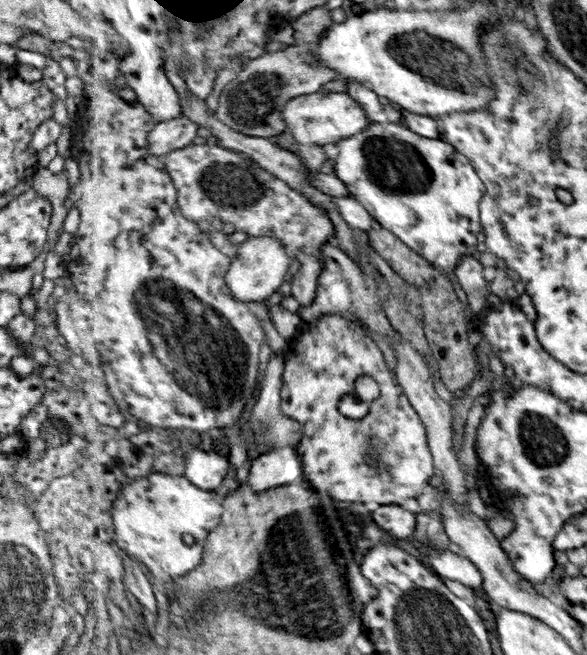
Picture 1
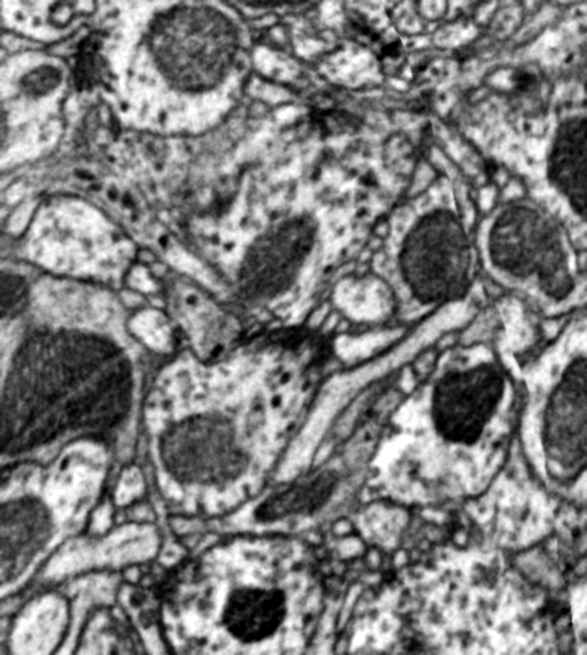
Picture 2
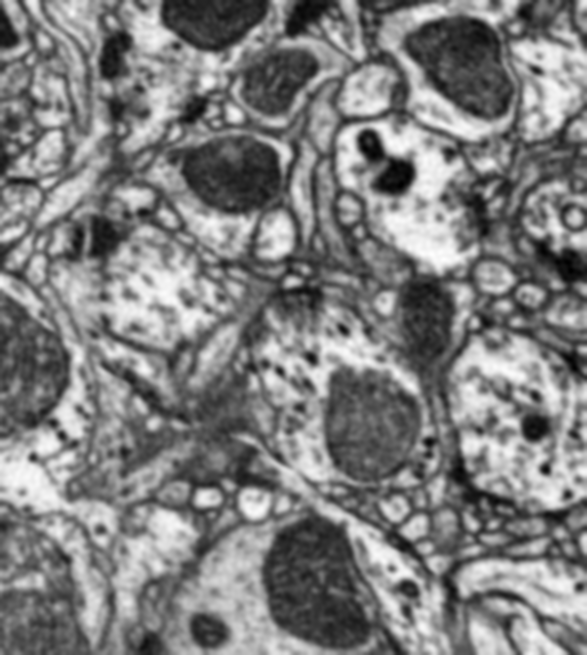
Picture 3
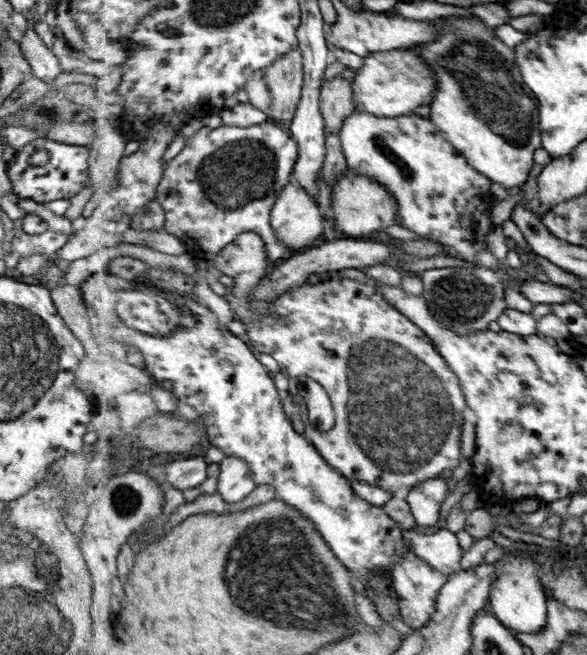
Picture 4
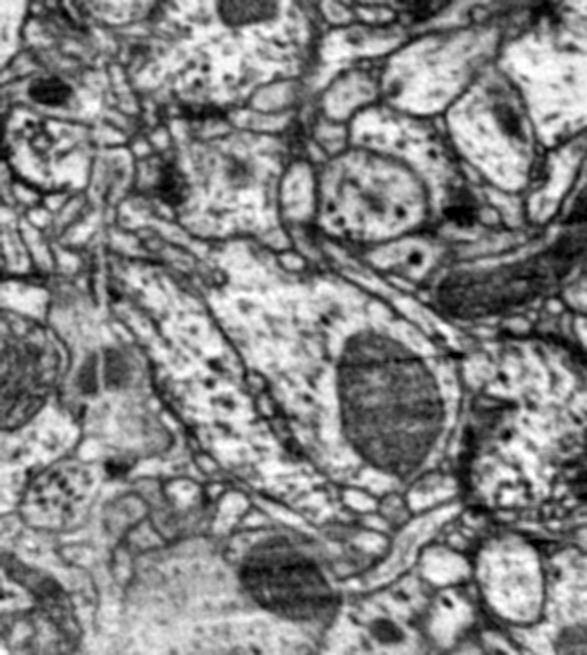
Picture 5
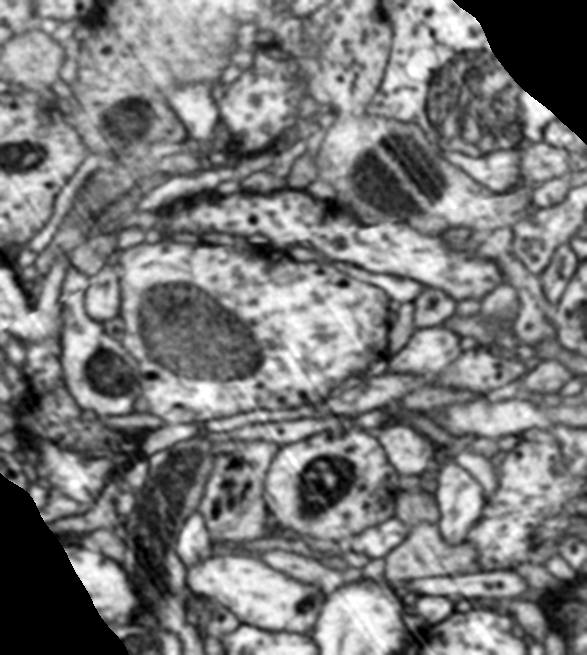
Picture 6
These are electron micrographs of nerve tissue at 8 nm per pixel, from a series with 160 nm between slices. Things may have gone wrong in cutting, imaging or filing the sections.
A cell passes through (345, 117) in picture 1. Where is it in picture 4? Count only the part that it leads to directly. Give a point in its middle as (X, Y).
(391, 84)

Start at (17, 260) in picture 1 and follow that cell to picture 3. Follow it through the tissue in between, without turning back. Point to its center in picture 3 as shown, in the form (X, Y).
(24, 198)

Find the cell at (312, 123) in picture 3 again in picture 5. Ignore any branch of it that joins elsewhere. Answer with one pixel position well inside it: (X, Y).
(354, 91)

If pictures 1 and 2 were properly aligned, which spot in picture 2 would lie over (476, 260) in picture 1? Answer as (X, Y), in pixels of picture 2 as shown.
(405, 502)

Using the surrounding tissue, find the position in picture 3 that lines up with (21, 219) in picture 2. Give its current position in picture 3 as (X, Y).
(148, 585)

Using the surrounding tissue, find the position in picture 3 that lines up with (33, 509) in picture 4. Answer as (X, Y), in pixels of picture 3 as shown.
(48, 531)

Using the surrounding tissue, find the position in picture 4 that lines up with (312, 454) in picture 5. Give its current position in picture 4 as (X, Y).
(317, 444)

